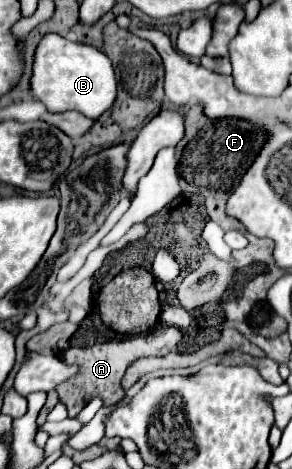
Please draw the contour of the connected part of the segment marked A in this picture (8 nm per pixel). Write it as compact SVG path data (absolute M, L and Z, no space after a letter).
M160 326L148 334L142 334L138 338L130 338L130 340L112 340L112 342L104 342L104 344L94 344L88 348L70 348L64 354L57 354L64 360L74 360L80 366L80 376L58 386L56 392L60 396L60 400L66 404L68 408L68 416L74 416L80 412L80 408L84 408L88 398L102 398L104 404L116 404L118 400L122 400L126 396L126 390L122 388L122 376L126 372L126 368L136 362L138 358L144 356L166 356L168 352L172 352L178 342L182 340L182 332L174 326Z

